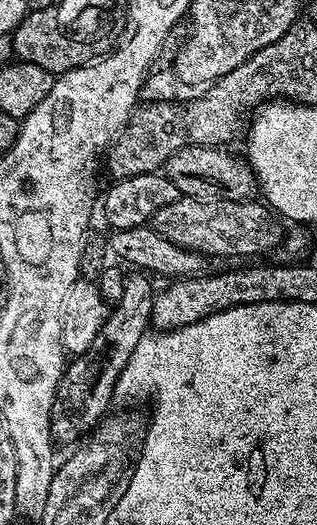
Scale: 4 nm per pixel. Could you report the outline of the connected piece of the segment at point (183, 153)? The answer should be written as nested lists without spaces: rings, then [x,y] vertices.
[[[186,144],[170,156],[163,169],[186,198],[207,202],[215,199],[248,200],[256,190],[257,177],[244,158],[227,151],[230,150],[210,144]]]

